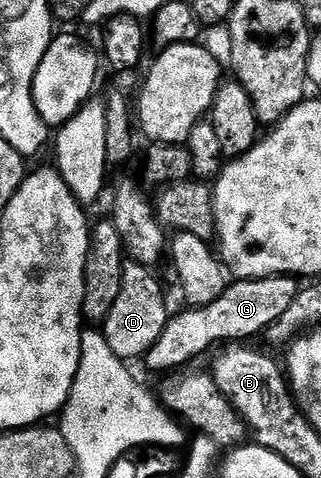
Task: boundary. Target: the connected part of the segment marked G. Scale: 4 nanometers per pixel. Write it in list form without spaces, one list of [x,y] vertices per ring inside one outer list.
[[[292,276],[245,278],[233,281],[231,284],[225,285],[222,296],[218,296],[210,305],[187,308],[188,310],[182,311],[181,314],[173,313],[169,317],[162,336],[158,336],[158,340],[154,342],[154,348],[148,350],[148,353],[144,355],[143,365],[148,365],[152,370],[176,370],[175,372],[180,372],[187,367],[184,366],[187,362],[202,357],[211,346],[236,344],[241,340],[252,340],[248,338],[254,337],[255,334],[263,335],[286,313],[286,308],[290,308],[290,304],[294,304],[294,300],[299,296],[301,289],[301,283]]]

